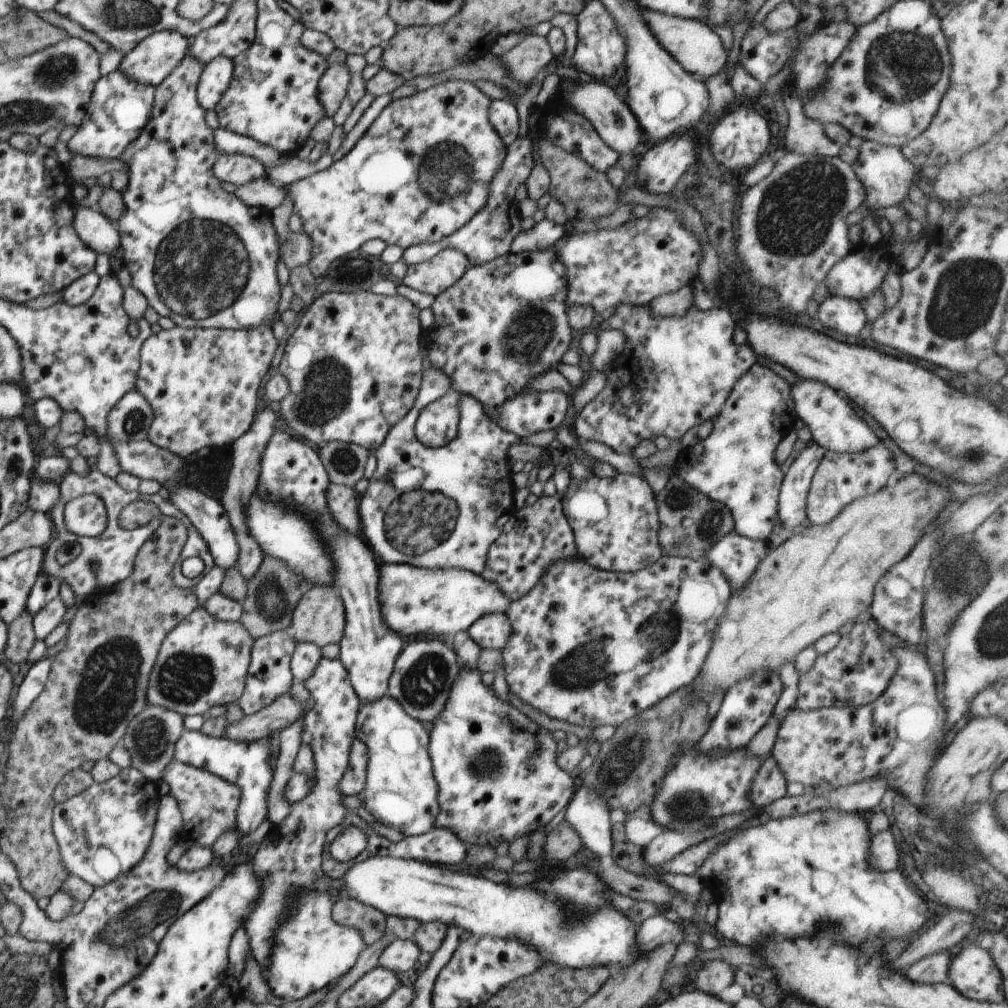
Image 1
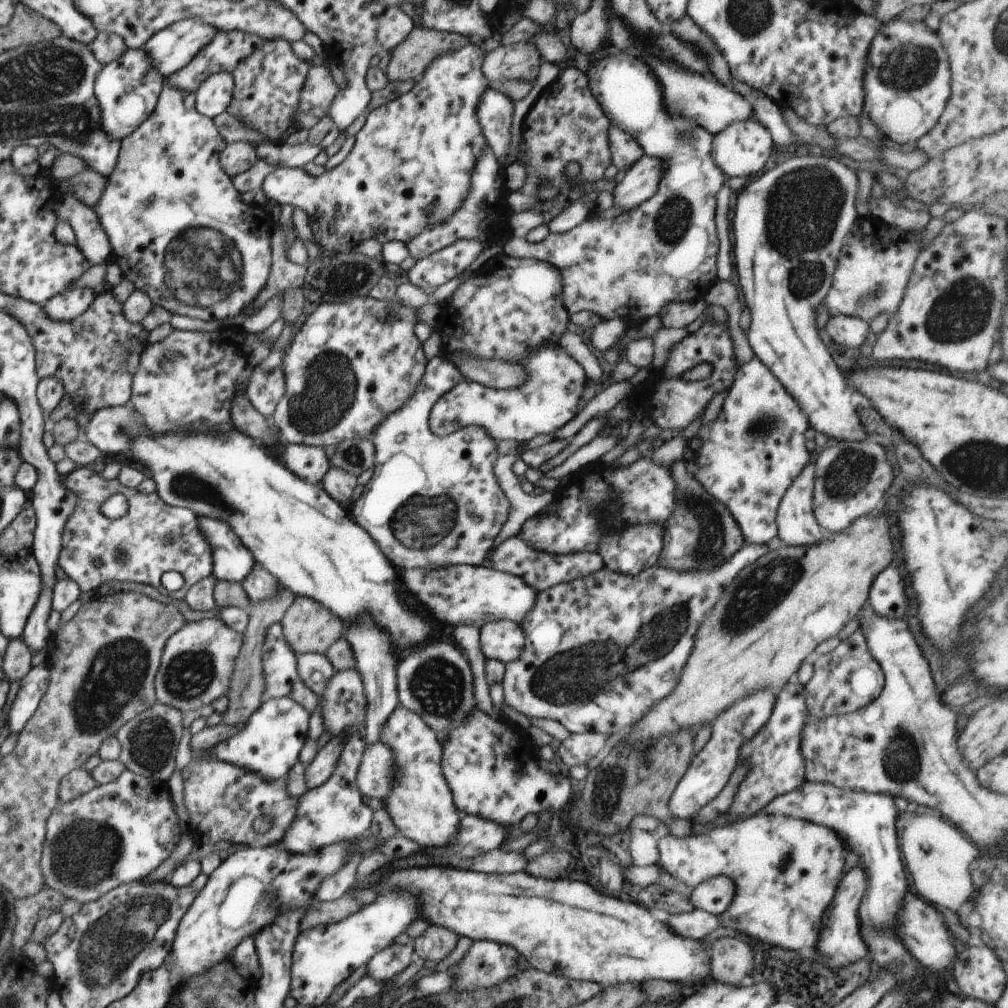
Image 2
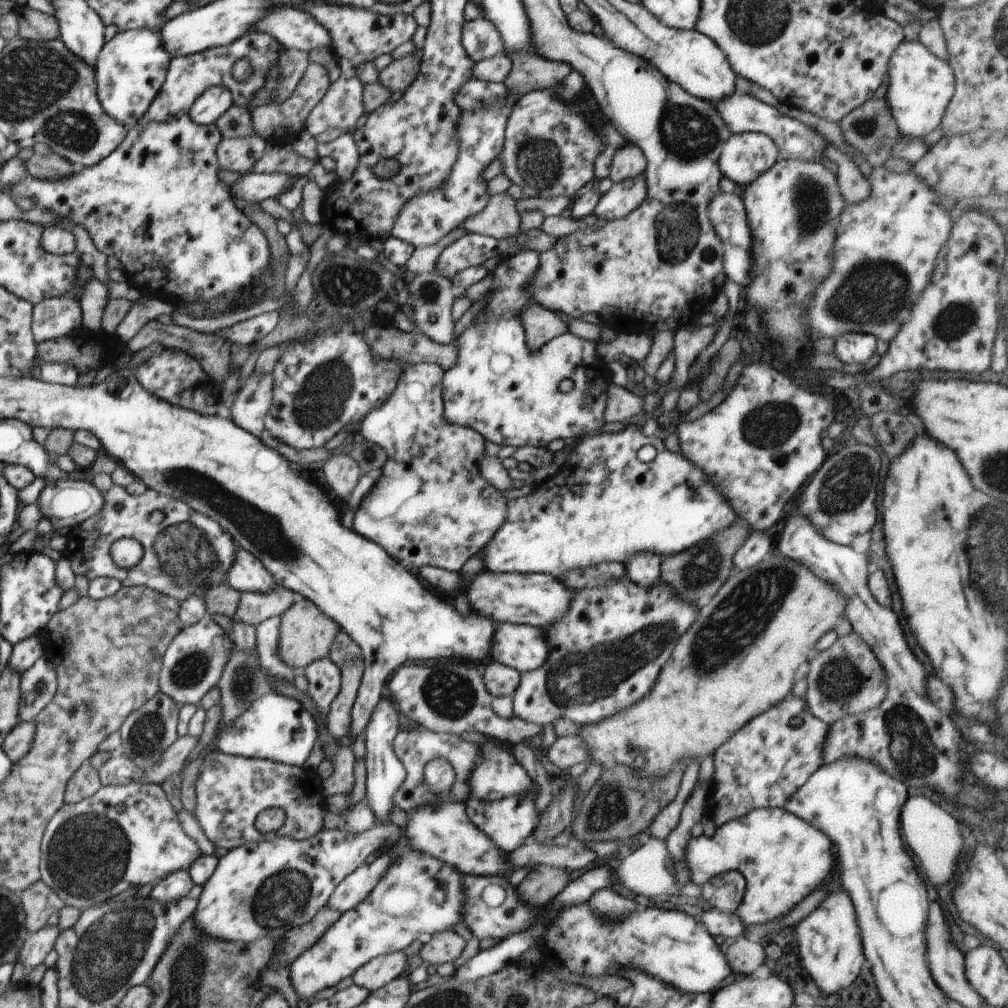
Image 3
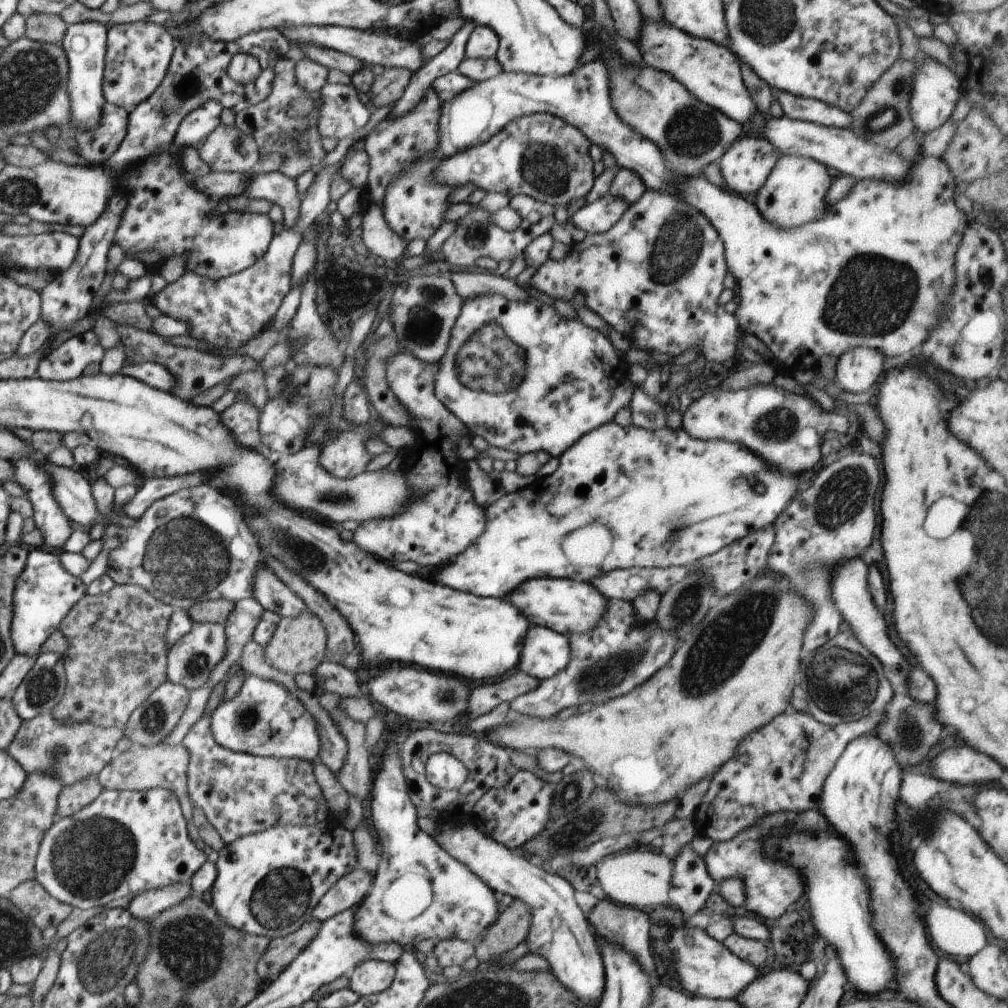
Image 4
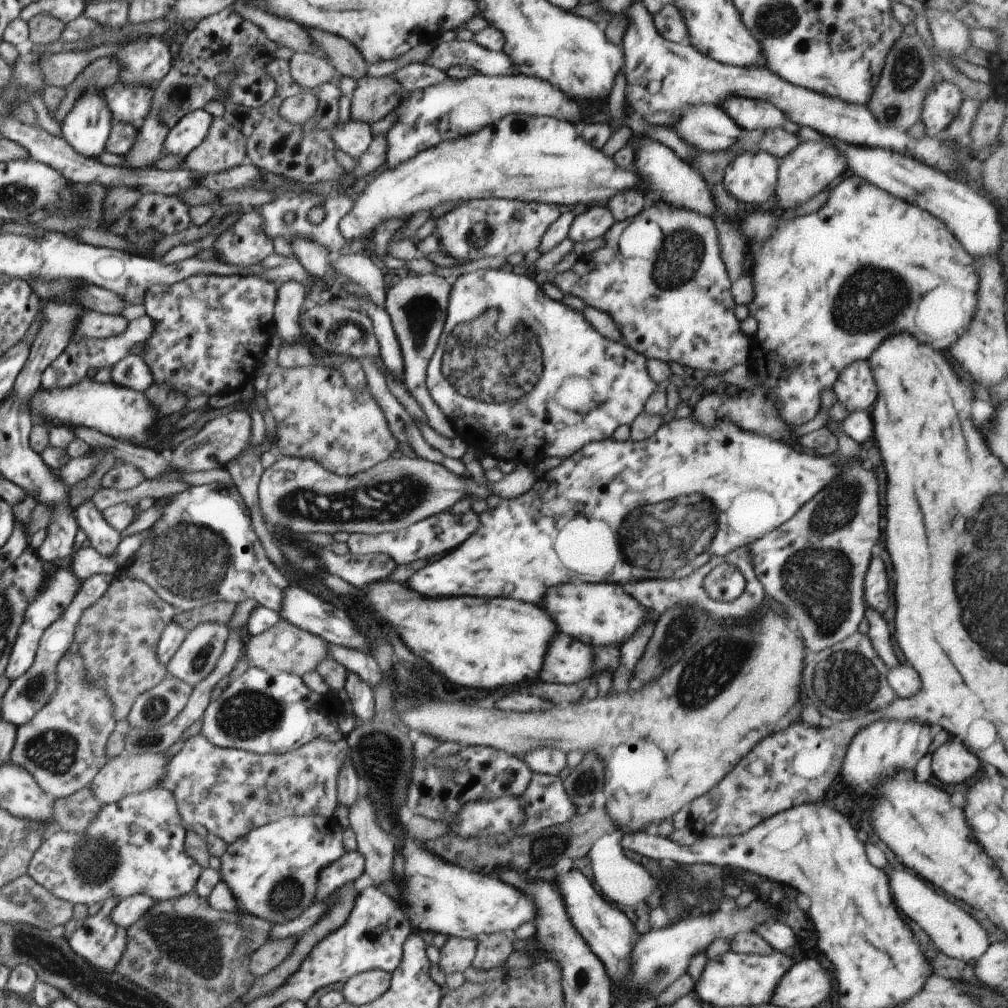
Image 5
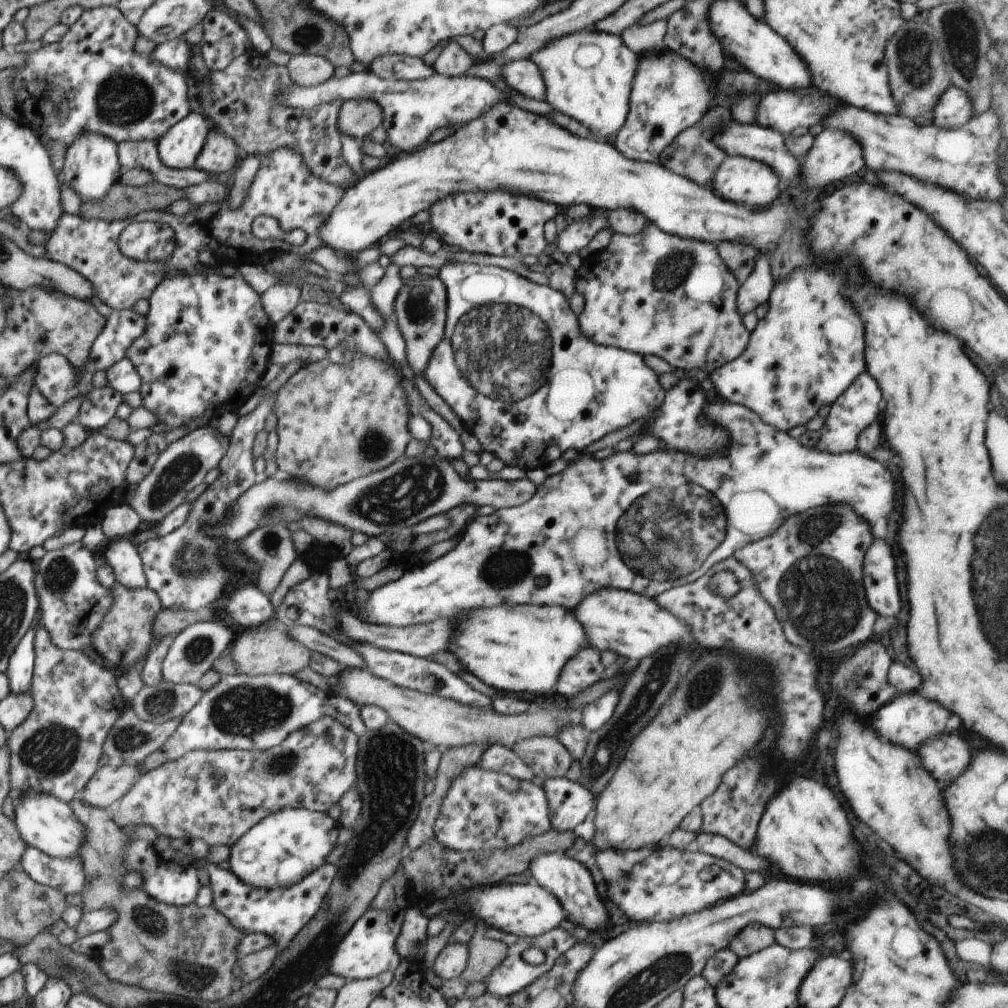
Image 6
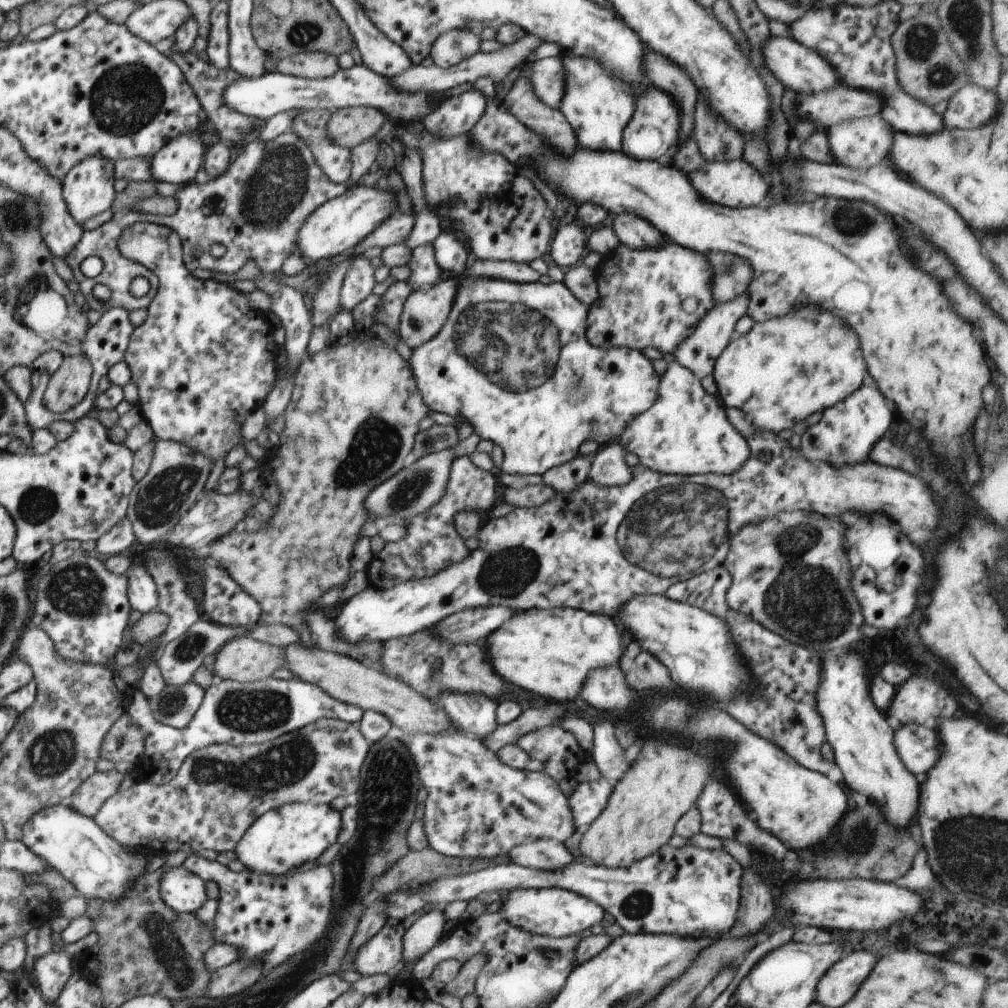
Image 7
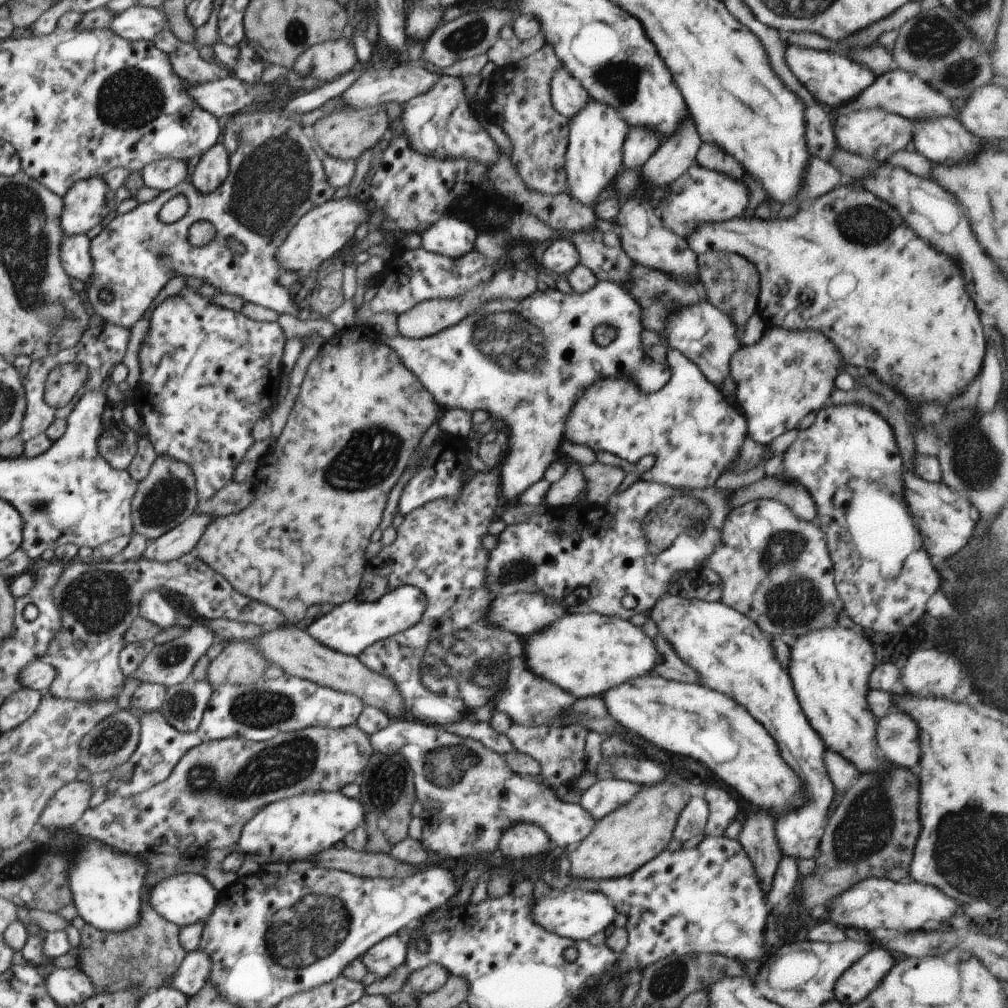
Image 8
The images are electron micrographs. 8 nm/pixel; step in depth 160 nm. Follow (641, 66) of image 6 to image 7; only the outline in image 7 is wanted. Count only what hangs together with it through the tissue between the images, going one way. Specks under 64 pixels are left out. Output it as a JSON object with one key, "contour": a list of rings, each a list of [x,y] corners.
{"contour":[[[650,86],[646,92],[640,93],[640,96],[635,98],[634,114],[623,130],[621,150],[636,160],[658,160],[664,164],[668,162],[666,156],[668,150],[678,140],[678,128],[680,128],[680,112],[672,96]]]}

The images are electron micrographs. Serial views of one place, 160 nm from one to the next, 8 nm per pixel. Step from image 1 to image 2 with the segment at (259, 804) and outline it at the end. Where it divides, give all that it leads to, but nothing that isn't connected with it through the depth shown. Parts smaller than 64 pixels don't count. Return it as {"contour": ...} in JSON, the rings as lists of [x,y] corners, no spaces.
{"contour":[[[290,696],[266,700],[248,718],[242,732],[210,749],[212,758],[230,762],[250,772],[258,772],[264,780],[286,779],[290,768],[299,761],[300,752],[307,738],[309,721],[310,714]]]}

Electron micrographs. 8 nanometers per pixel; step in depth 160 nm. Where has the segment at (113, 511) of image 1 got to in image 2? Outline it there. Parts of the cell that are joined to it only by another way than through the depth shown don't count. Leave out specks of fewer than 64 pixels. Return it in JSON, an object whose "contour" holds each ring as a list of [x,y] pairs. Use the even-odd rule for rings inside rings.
{"contour":[[[77,467],[71,474],[66,475],[63,484],[66,490],[78,496],[78,504],[74,508],[74,514],[66,522],[57,564],[71,580],[78,584],[81,592],[97,590],[104,582],[118,580],[147,584],[156,588],[164,596],[169,596],[173,600],[182,600],[194,584],[213,575],[212,546],[208,538],[202,534],[198,516],[188,508],[169,506],[156,493],[142,494],[136,489],[123,486],[117,479],[104,480],[100,473],[95,473],[91,467]],[[113,494],[122,494],[128,500],[128,512],[118,520],[110,520],[100,511],[101,503],[106,502],[106,499]],[[97,560],[100,561],[99,566],[94,564]],[[170,571],[176,571],[184,577],[184,586],[177,592],[169,592],[162,586],[161,576]]]}

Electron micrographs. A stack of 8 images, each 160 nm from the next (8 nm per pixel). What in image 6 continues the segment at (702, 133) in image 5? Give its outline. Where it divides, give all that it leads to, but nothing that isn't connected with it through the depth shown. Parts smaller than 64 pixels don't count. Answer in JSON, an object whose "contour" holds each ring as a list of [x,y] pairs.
{"contour":[[[728,120],[728,126],[726,128],[720,128],[718,134],[712,136],[714,142],[725,150],[730,156],[748,156],[748,158],[760,160],[768,166],[772,166],[780,180],[786,182],[786,184],[798,184],[800,182],[800,166],[796,162],[794,156],[788,154],[788,150],[784,148],[784,142],[782,142],[782,136],[774,130],[766,130],[766,128],[760,128],[758,124],[738,124],[736,120]]]}

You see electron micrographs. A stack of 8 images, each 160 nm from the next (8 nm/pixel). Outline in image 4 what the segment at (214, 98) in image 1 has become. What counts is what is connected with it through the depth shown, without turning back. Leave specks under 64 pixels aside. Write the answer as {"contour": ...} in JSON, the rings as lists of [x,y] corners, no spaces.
{"contour":[[[210,99],[202,107],[198,107],[184,117],[175,134],[174,144],[186,147],[198,147],[205,138],[220,126],[223,106]]]}

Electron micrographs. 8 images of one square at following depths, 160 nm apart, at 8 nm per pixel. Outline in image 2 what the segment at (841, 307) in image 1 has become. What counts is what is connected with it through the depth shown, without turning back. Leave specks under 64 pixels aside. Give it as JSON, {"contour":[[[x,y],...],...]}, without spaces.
{"contour":[[[834,316],[826,324],[826,332],[830,334],[830,338],[834,342],[848,346],[848,348],[858,348],[858,346],[862,346],[864,340],[867,342],[868,333],[871,331],[869,325],[860,318]]]}

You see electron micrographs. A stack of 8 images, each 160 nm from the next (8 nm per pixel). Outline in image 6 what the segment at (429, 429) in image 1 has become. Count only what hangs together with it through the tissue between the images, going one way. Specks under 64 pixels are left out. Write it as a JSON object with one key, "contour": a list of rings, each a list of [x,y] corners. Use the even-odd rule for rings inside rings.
{"contour":[[[451,261],[450,264],[440,269],[438,277],[442,279],[447,290],[447,319],[445,320],[444,336],[440,344],[433,350],[423,376],[436,391],[436,394],[439,394],[442,400],[456,412],[458,418],[464,424],[462,430],[477,436],[482,450],[487,450],[500,458],[505,466],[519,466],[526,471],[542,469],[547,467],[552,460],[560,458],[568,448],[575,448],[582,452],[587,446],[592,445],[596,440],[600,440],[606,434],[610,434],[610,432],[614,432],[618,428],[624,428],[624,426],[632,424],[635,420],[652,415],[663,403],[665,389],[659,383],[659,375],[644,363],[643,356],[636,354],[634,351],[604,346],[590,340],[580,330],[579,320],[570,308],[569,300],[549,284],[539,285],[524,278],[517,272],[492,265],[476,264],[472,261],[466,264]],[[518,356],[522,356],[522,358],[518,358]],[[552,364],[554,364],[554,368],[552,368]],[[548,370],[550,370],[550,384],[546,384]],[[542,384],[546,384],[546,388],[540,388]],[[534,390],[538,390],[538,392],[534,392]],[[520,398],[524,398],[524,400],[520,400]],[[506,402],[512,402],[512,404],[506,404]]]}

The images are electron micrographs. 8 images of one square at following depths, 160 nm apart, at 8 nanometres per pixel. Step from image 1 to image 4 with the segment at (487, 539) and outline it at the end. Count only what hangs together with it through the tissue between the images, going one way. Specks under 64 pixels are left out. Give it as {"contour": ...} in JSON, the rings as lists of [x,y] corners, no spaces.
{"contour":[[[398,353],[387,361],[385,367],[387,381],[399,403],[411,417],[410,430],[416,435],[412,451],[404,452],[406,457],[402,464],[403,474],[421,495],[410,503],[401,513],[389,517],[376,517],[360,523],[354,532],[354,542],[370,554],[376,554],[384,560],[394,563],[412,561],[420,566],[436,566],[440,568],[450,564],[459,554],[462,554],[487,529],[485,507],[474,501],[472,489],[466,480],[466,461],[455,453],[461,437],[472,436],[468,427],[435,395],[435,376],[439,371],[438,362],[423,363],[422,359],[412,354]]]}

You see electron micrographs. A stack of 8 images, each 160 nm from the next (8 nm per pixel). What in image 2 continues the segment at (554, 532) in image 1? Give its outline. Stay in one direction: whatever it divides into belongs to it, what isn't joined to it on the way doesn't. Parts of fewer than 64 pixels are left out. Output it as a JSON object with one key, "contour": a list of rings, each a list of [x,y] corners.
{"contour":[[[520,535],[508,538],[502,544],[498,544],[496,550],[492,550],[492,556],[488,559],[487,565],[499,572],[508,572],[518,577],[522,576],[522,580],[526,580],[530,584],[530,588],[537,589],[539,592],[548,590],[556,584],[562,584],[562,582],[571,582],[584,576],[590,576],[600,568],[607,566],[597,552],[564,554],[564,556],[538,552],[526,540],[522,540]]]}

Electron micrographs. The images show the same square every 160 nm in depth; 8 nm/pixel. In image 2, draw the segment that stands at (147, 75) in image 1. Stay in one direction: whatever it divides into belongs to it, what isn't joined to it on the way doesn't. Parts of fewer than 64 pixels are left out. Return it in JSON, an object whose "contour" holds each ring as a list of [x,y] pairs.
{"contour":[[[186,18],[154,34],[143,45],[154,68],[166,79],[187,66],[220,30],[200,18]]]}

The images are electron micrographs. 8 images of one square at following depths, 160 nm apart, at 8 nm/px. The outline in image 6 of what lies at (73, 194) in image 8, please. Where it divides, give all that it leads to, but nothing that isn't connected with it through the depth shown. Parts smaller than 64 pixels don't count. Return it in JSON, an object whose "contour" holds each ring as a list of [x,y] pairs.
{"contour":[[[89,132],[77,136],[77,139],[67,148],[65,163],[62,167],[60,179],[64,179],[75,193],[84,201],[101,201],[108,196],[112,186],[117,183],[123,172],[119,163],[117,144],[106,135]]]}

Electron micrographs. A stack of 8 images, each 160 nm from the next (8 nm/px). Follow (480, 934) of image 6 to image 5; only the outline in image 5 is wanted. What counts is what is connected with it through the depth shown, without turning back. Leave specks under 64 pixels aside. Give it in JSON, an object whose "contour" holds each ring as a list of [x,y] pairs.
{"contour":[[[502,931],[480,938],[471,966],[482,970],[504,966],[515,952],[513,941],[511,935]]]}

